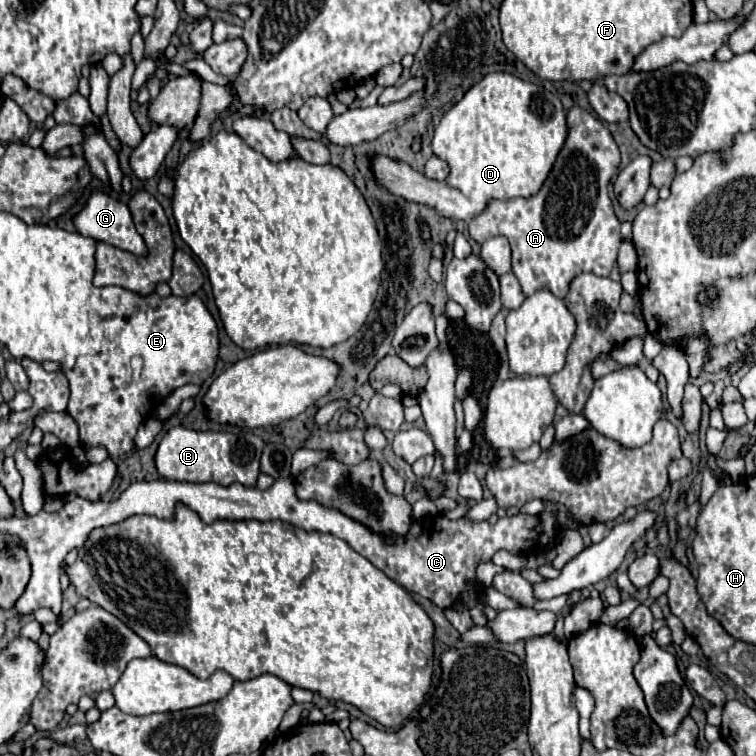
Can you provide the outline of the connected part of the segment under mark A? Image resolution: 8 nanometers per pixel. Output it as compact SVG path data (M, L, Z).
M573 106L567 114L569 136L563 150L557 156L557 162L547 176L543 188L531 198L513 198L513 200L491 200L483 214L469 222L469 236L483 244L483 238L505 236L513 250L513 274L517 276L523 294L535 294L537 290L549 290L553 296L563 298L569 290L569 282L581 274L591 272L595 276L609 276L613 264L617 262L617 252L621 244L619 220L615 218L607 186L619 170L619 148L609 134L609 130L587 110Z

